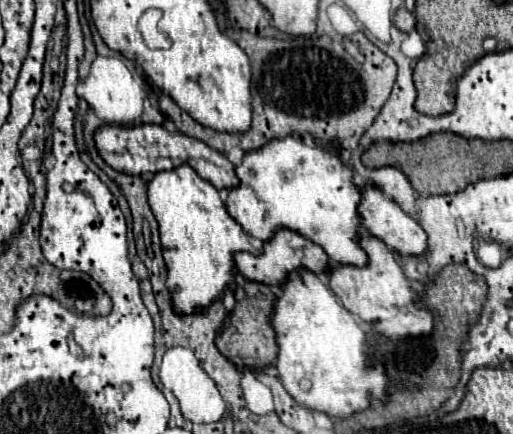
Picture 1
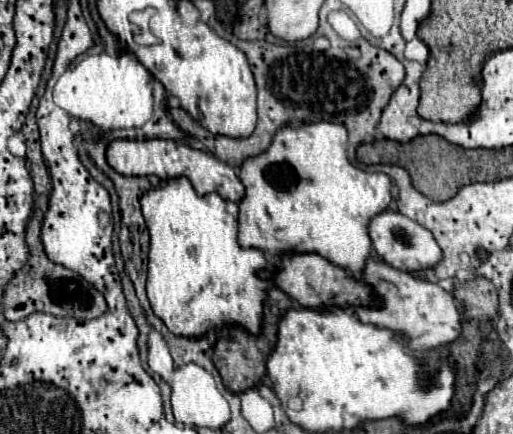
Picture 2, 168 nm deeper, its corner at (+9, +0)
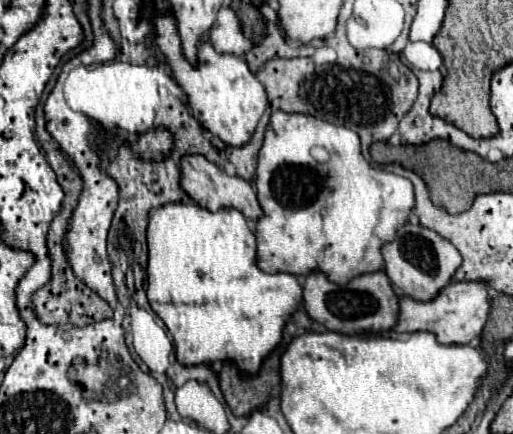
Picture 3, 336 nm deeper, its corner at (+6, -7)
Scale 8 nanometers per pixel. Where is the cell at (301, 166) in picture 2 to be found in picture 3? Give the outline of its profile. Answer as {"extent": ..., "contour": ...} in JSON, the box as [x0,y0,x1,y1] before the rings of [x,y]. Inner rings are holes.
{"extent":[255,110,415,284],"contour":[[[277,110],[271,114],[259,152],[255,184],[263,208],[263,218],[257,220],[255,230],[259,268],[269,274],[289,272],[297,276],[321,272],[335,284],[347,284],[359,274],[381,270],[381,248],[393,242],[397,230],[409,220],[415,208],[411,180],[369,164],[361,154],[359,136],[353,130],[299,112]],[[315,148],[329,152],[329,160],[319,162],[313,154]]]}

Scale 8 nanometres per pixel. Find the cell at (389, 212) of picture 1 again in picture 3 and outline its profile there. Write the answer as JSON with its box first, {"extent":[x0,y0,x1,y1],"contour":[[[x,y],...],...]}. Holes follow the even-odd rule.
{"extent":[383,224,461,302],"contour":[[[405,224],[403,234],[391,244],[383,246],[385,272],[395,288],[401,290],[403,296],[409,296],[417,302],[429,302],[437,298],[437,294],[451,282],[455,270],[461,266],[459,250],[435,230],[425,226]]]}

